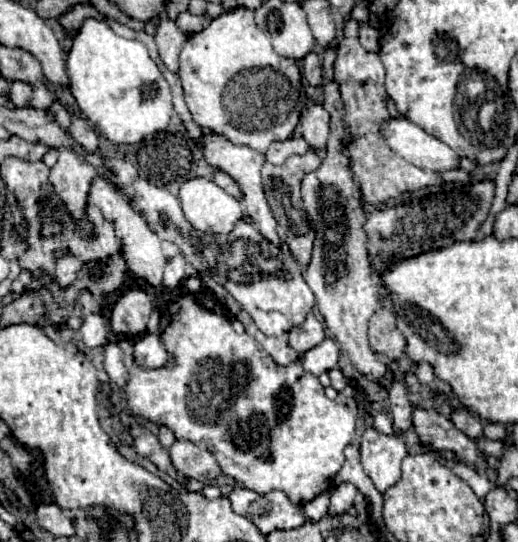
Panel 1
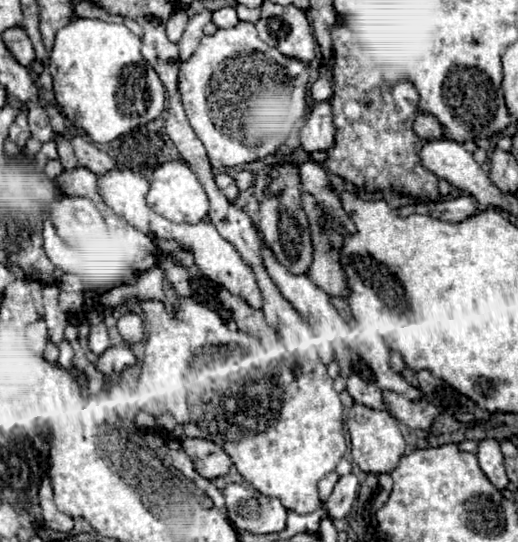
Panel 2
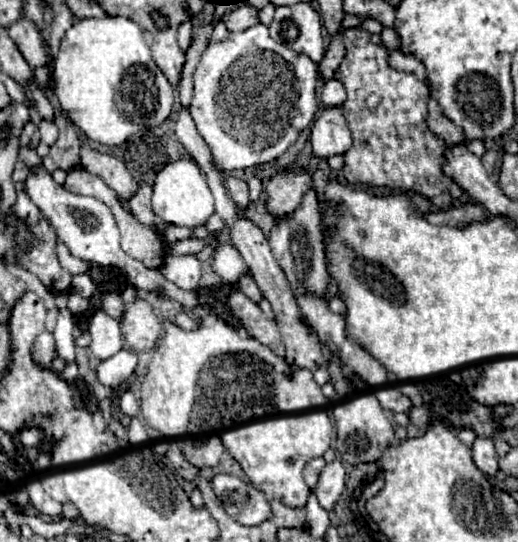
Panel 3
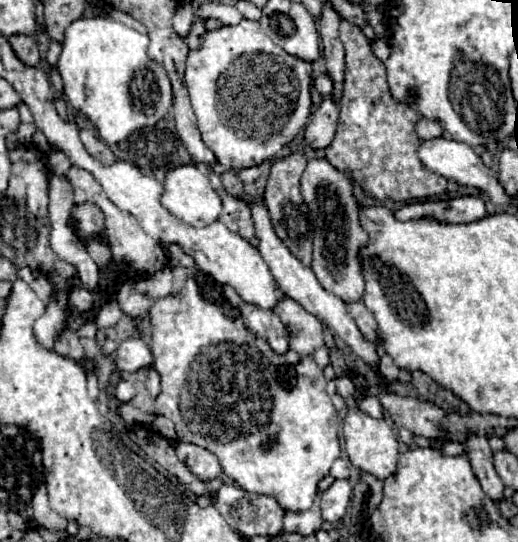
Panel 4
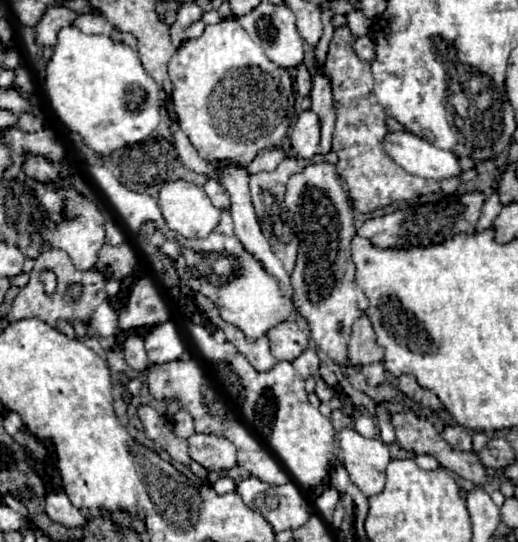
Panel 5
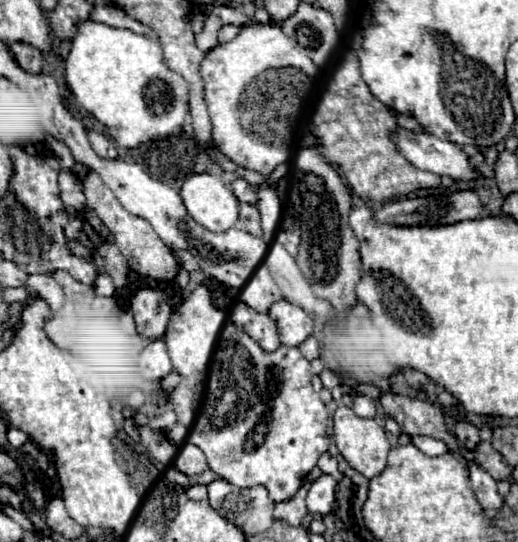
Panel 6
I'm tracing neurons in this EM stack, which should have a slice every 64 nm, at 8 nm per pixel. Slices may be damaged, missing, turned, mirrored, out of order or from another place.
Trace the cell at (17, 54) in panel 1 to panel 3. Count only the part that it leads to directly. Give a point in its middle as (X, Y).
(29, 41)

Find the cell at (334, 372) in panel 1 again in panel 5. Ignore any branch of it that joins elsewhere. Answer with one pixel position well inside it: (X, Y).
(323, 390)

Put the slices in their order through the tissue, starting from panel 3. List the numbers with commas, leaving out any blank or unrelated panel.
3, 2, 4, 6, 5, 1

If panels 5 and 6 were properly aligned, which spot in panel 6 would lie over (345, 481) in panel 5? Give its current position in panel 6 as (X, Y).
(344, 467)

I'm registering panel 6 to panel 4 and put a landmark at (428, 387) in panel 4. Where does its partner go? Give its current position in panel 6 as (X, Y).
(419, 383)

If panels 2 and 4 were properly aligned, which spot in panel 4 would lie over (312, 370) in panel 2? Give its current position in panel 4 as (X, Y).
(305, 373)

